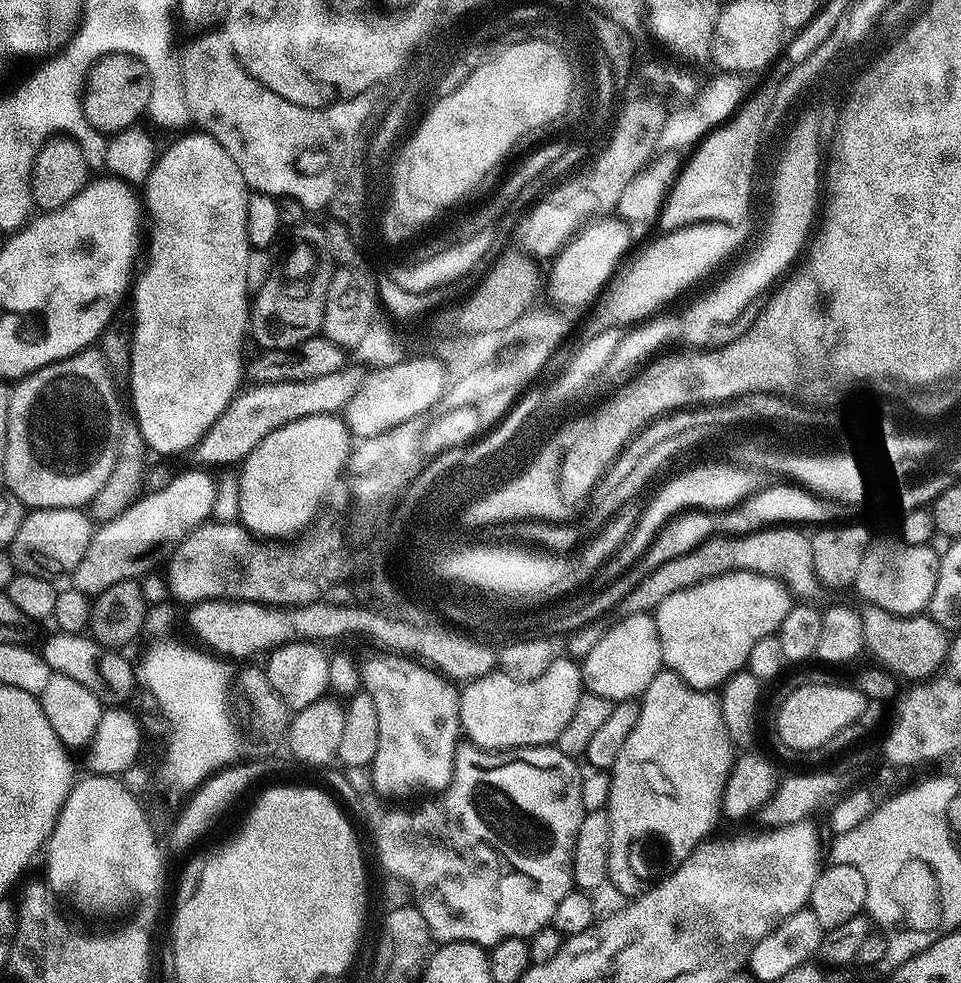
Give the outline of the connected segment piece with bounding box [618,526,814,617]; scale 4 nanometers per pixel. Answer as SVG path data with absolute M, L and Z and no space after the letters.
M769 526L759 532L751 532L745 536L716 536L712 540L702 542L690 554L682 554L678 558L658 566L654 574L642 578L626 598L622 598L618 609L621 617L634 614L655 613L656 607L670 594L678 594L703 580L725 576L731 572L757 572L771 580L776 580L788 589L796 598L804 598L814 585L812 575L812 559L810 558L809 537L803 536L801 529L796 526Z

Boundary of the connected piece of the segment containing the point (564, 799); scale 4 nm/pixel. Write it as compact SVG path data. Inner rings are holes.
M464 742L457 747L453 758L452 777L445 786L440 800L433 806L432 812L423 812L420 808L396 808L380 820L376 828L376 852L380 855L380 864L388 871L387 875L394 880L401 880L412 887L416 897L415 907L419 908L433 941L440 944L454 944L461 940L467 944L478 944L490 950L506 938L530 938L538 930L549 927L554 918L554 910L562 903L562 898L573 891L572 855L574 838L578 838L578 826L582 826L584 807L582 806L582 768L579 768L573 757L562 754L554 746L530 746L529 748L505 748L489 750L479 748L477 744Z

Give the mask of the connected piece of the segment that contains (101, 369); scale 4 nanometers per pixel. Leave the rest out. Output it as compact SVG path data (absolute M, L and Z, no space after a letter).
M84 348L81 352L75 352L65 360L59 360L53 364L42 366L37 372L23 376L11 385L8 393L8 417L6 418L6 442L2 446L4 452L4 484L11 495L17 496L23 502L25 509L37 508L79 508L91 505L93 498L106 484L106 478L110 476L116 465L120 448L120 400L116 397L114 378L104 363L104 356L95 348Z

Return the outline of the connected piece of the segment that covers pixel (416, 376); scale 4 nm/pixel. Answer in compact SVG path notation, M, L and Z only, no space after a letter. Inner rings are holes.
M426 354L417 360L404 359L400 365L390 366L389 369L369 371L342 409L342 419L349 433L356 438L382 435L407 419L414 418L420 408L436 399L440 386L440 369L431 360L432 356Z

